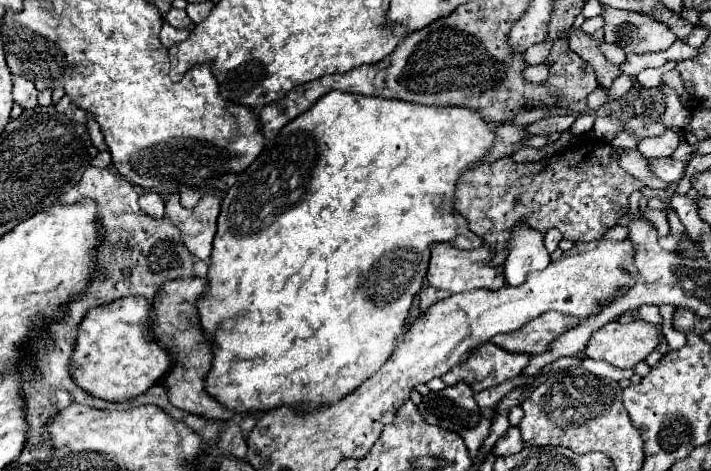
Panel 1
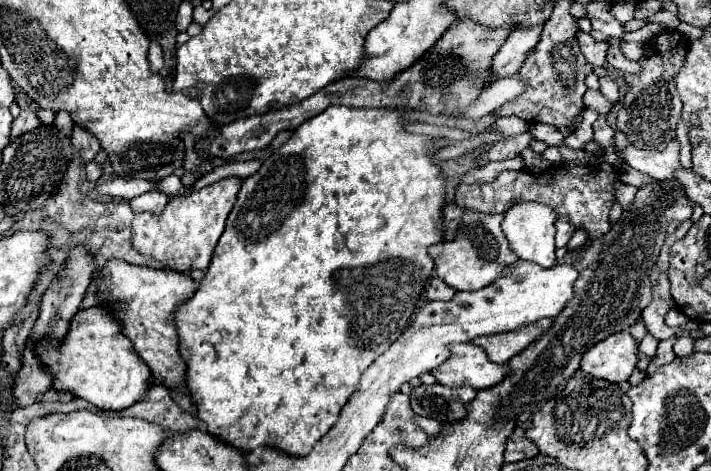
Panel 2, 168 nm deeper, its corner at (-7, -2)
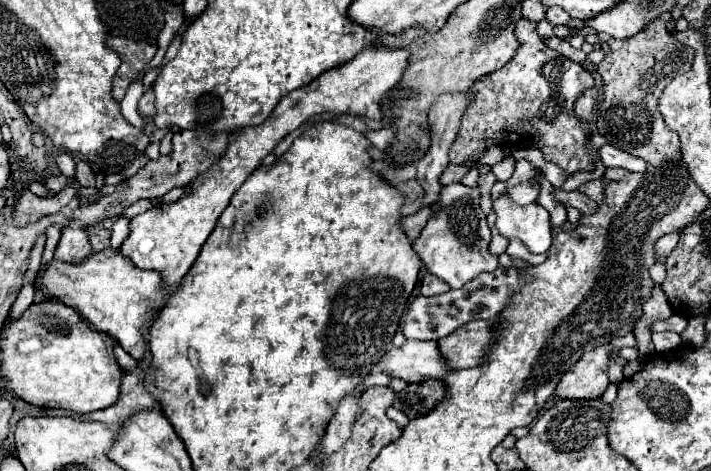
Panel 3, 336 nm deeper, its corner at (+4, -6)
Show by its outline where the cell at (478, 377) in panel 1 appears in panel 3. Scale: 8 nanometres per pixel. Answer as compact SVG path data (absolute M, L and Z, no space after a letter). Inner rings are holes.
M407 340L401 348L393 348L379 362L381 370L391 372L395 378L403 378L409 384L419 384L423 378L443 380L451 368L441 356L437 342Z

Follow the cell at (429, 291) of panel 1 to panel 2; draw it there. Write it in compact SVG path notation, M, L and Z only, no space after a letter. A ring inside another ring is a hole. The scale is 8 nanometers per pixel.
M432 278L428 286L428 300L452 300L454 294L456 290L450 288L446 282L442 282L440 278Z

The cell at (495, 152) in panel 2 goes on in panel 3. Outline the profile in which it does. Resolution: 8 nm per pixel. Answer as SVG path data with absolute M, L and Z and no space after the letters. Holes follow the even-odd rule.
M469 158L469 162L465 162L465 164L449 164L447 166L447 170L441 174L441 184L445 186L445 184L451 184L451 182L459 182L467 172L471 170L471 158Z

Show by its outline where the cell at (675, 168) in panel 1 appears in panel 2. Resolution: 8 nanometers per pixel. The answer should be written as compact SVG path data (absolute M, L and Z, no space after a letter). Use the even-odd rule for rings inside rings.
M678 140L670 142L668 148L662 152L656 150L648 152L648 150L638 150L634 146L626 146L622 150L622 160L634 170L640 170L654 180L668 180L674 178L674 170L680 166L678 152L680 152Z

